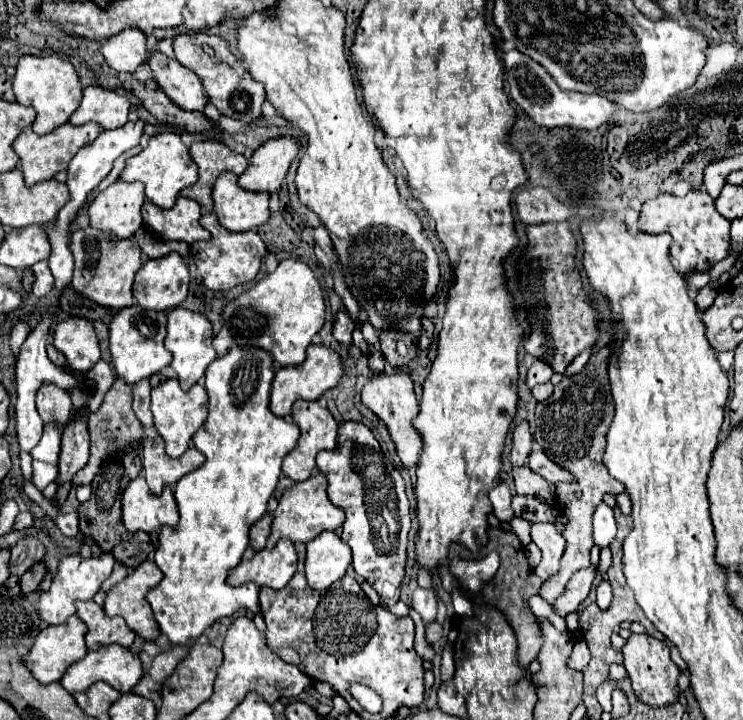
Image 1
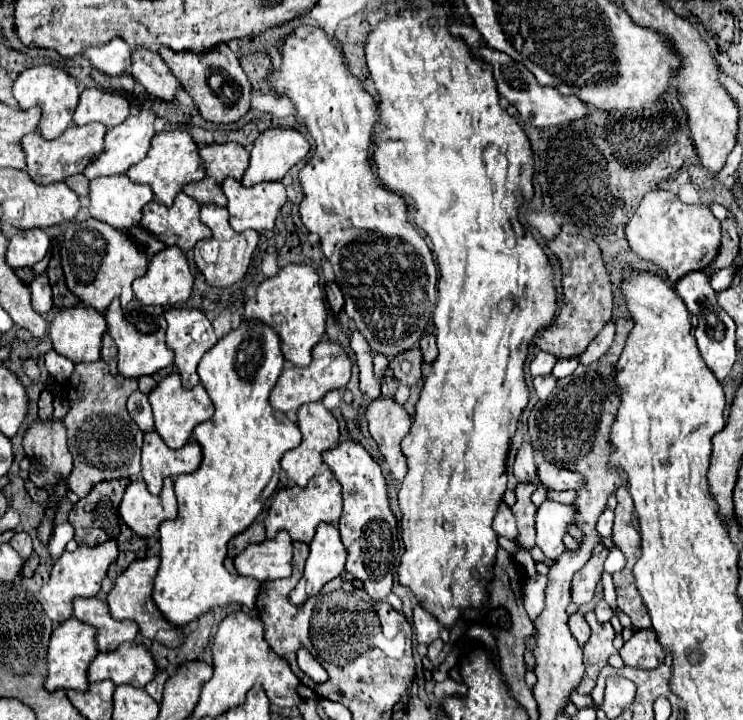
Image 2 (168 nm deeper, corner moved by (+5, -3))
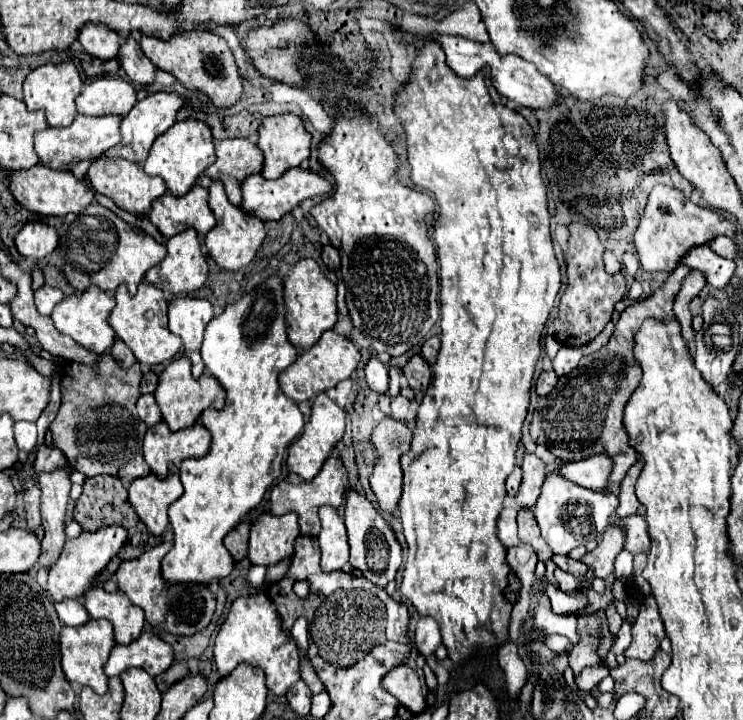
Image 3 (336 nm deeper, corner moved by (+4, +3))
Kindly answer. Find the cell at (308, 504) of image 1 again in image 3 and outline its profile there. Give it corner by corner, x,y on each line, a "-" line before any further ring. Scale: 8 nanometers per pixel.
329,456
323,464
323,468
319,470
319,474
313,480
303,480
297,474
289,474
285,480
281,480
269,496
269,512
273,516
281,516
287,512
295,512
299,516
299,526
301,526
301,534
303,536
317,536
321,530
321,522
317,516
317,510
321,506
331,506
331,508
339,508
343,504
343,496
345,496
345,488
347,488
347,470
341,462
339,456

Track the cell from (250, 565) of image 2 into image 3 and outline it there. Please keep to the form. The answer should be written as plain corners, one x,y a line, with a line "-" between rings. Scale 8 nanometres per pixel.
289,512
285,516
263,514
253,522
249,536
251,564
273,566
287,560
293,554
293,542
299,536
297,514

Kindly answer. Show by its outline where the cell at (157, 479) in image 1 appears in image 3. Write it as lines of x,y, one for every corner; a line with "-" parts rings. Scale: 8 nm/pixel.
159,422
145,432
143,456
157,478
167,476
169,464
179,464
187,458
203,458
209,454
211,434
203,424
193,424
185,430
171,432
165,422

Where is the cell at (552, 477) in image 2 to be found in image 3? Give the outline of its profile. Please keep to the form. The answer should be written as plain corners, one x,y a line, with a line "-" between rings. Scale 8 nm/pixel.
595,454
579,462
567,462
557,472
583,488
601,490
607,486
607,478
611,472
611,458
607,454

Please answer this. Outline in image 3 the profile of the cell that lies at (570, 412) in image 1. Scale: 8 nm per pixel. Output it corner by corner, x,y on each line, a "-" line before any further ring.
677,266
677,270
669,274
667,282
653,296
627,306
619,314
615,334
611,336
609,344
591,356
583,356
579,366
567,376
561,376
555,390
539,400
539,406
531,418
531,438
537,444
543,444
561,460
583,460
587,456
605,452
613,460
613,470
607,484
619,484
625,478
627,470
637,462
637,452
629,446
627,432
621,422
623,408
641,380
641,368
633,358
633,336
645,318
675,318
673,300
689,272
689,266

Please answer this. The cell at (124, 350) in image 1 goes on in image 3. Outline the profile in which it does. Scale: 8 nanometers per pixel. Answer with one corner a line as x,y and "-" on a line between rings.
141,282
137,294
129,296
127,288
121,284
115,290
115,300
117,304
109,316
109,324
115,334
131,348
139,364
161,364
177,356
181,350
181,338
171,334
167,328
167,300
161,290
147,282

